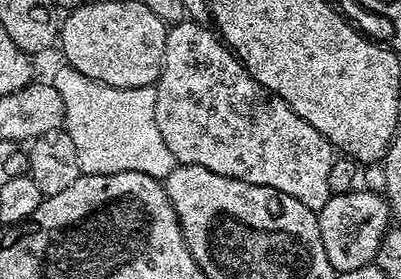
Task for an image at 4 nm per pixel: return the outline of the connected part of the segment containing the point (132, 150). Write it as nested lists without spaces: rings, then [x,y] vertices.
[[[67,63],[61,64],[61,69],[50,77],[50,84],[56,88],[58,95],[62,95],[64,125],[70,139],[74,139],[74,148],[78,150],[81,174],[142,171],[151,177],[163,179],[169,171],[176,168],[178,162],[174,155],[170,155],[170,147],[166,147],[166,139],[162,139],[162,131],[158,131],[158,123],[154,119],[156,91],[153,86],[147,85],[137,89],[110,87],[74,71]]]

